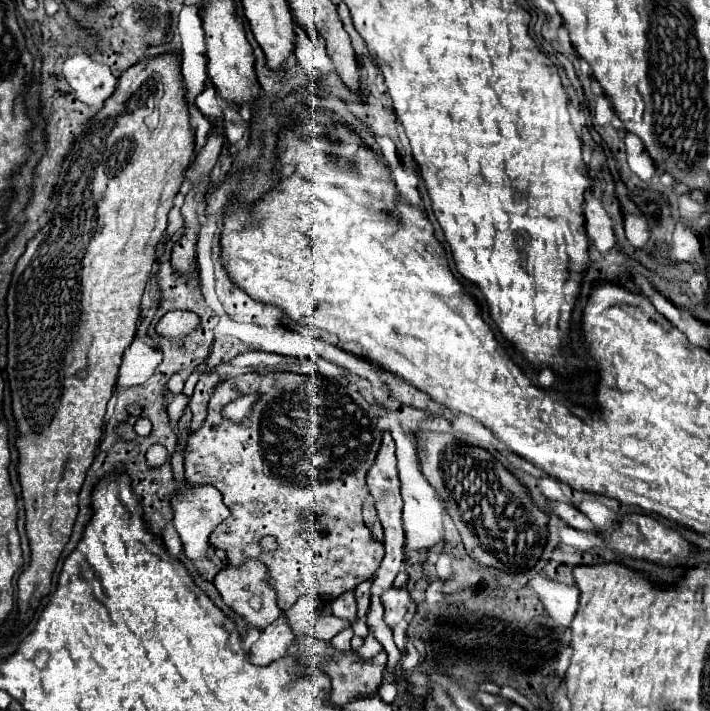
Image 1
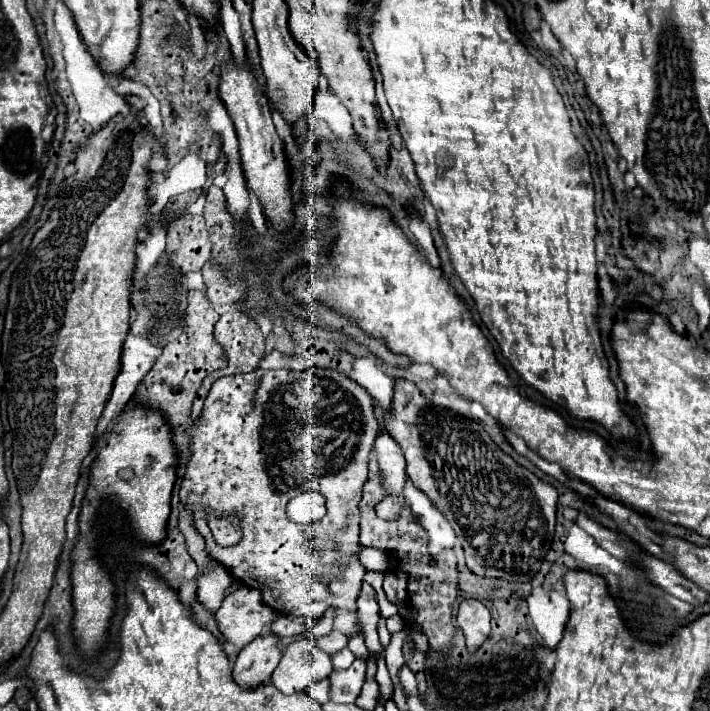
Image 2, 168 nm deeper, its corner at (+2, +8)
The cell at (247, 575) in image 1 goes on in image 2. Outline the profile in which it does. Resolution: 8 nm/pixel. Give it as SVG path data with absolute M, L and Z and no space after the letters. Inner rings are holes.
M242 586L234 594L226 596L220 610L216 612L218 628L226 642L234 644L236 652L248 646L276 618L278 614L262 602L260 592L248 586Z

